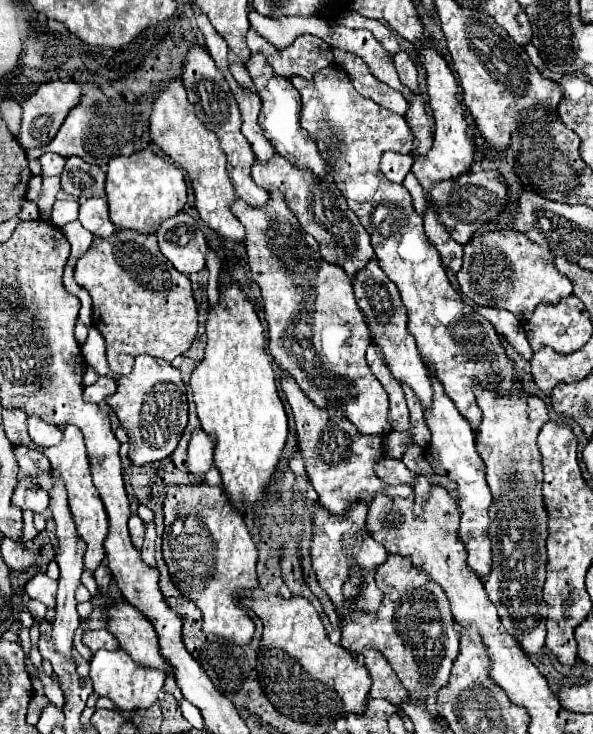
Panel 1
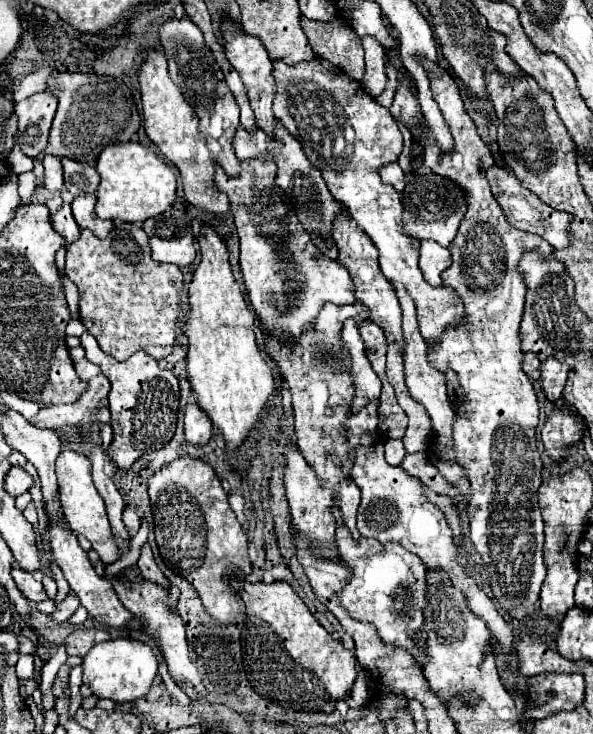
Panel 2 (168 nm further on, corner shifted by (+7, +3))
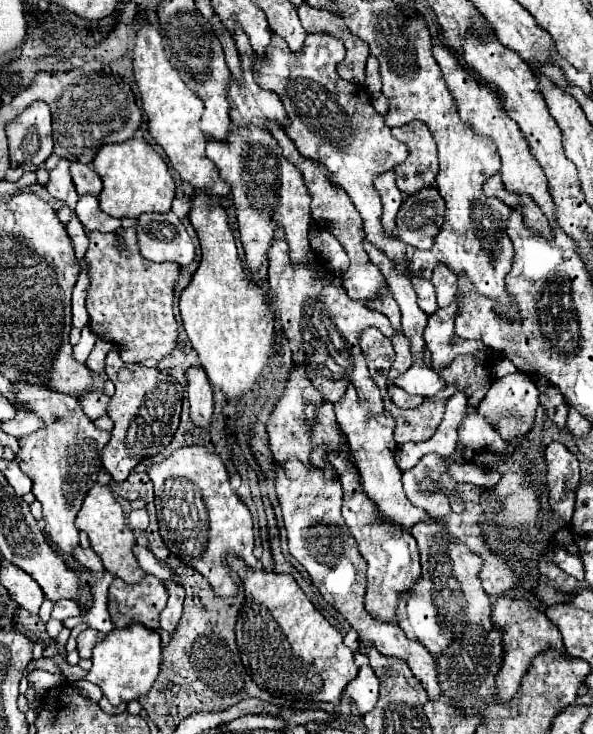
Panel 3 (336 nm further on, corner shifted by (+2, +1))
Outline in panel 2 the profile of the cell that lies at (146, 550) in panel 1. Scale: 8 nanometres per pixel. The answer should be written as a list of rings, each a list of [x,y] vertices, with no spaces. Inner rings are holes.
[[[144,543],[142,553],[140,553],[140,559],[138,559],[136,565],[138,565],[138,569],[140,569],[140,573],[142,573],[144,577],[148,577],[148,579],[156,581],[158,585],[162,585],[164,589],[168,589],[168,581],[164,579],[160,567],[156,565],[156,561],[154,561],[154,557],[152,557],[152,551],[150,551],[150,545],[148,545],[148,543]]]

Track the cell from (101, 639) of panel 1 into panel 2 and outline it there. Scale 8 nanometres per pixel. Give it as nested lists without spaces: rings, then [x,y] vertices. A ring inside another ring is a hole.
[[[76,629],[66,637],[66,651],[68,655],[84,657],[96,645],[96,629]]]

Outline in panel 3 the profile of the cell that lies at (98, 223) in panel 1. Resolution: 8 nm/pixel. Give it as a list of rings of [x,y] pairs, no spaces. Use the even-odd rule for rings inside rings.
[[[83,195],[77,201],[75,207],[75,215],[77,219],[83,223],[83,227],[87,231],[115,231],[121,227],[121,219],[115,217],[107,217],[101,209],[99,209],[99,201],[95,195]]]

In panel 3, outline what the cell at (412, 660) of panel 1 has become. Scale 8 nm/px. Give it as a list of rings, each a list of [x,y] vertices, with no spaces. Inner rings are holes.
[[[339,429],[339,433],[341,433],[339,451],[327,453],[325,445],[319,445],[319,447],[315,447],[311,451],[309,461],[311,461],[313,467],[325,467],[325,463],[329,463],[335,469],[335,473],[337,473],[341,485],[343,485],[343,517],[345,517],[345,523],[347,523],[349,531],[353,533],[353,537],[357,539],[361,555],[369,563],[369,569],[367,569],[369,585],[367,585],[367,595],[365,595],[365,607],[375,619],[395,623],[397,621],[395,607],[397,607],[401,595],[407,593],[411,589],[411,585],[421,575],[417,543],[409,535],[409,531],[405,531],[403,527],[397,527],[395,523],[383,519],[379,515],[379,511],[375,509],[373,501],[363,493],[359,473],[357,473],[357,469],[355,469],[355,465],[351,461],[347,439],[345,439],[341,429]]]

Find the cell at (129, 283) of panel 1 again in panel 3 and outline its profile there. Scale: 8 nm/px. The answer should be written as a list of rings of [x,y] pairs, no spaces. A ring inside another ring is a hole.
[[[117,229],[113,233],[91,231],[89,233],[89,249],[85,253],[89,263],[91,287],[87,295],[87,311],[89,311],[89,327],[101,337],[121,347],[121,359],[125,363],[143,363],[143,361],[161,361],[167,357],[177,345],[177,321],[173,313],[173,287],[179,277],[177,263],[153,263],[139,255],[135,229]]]

